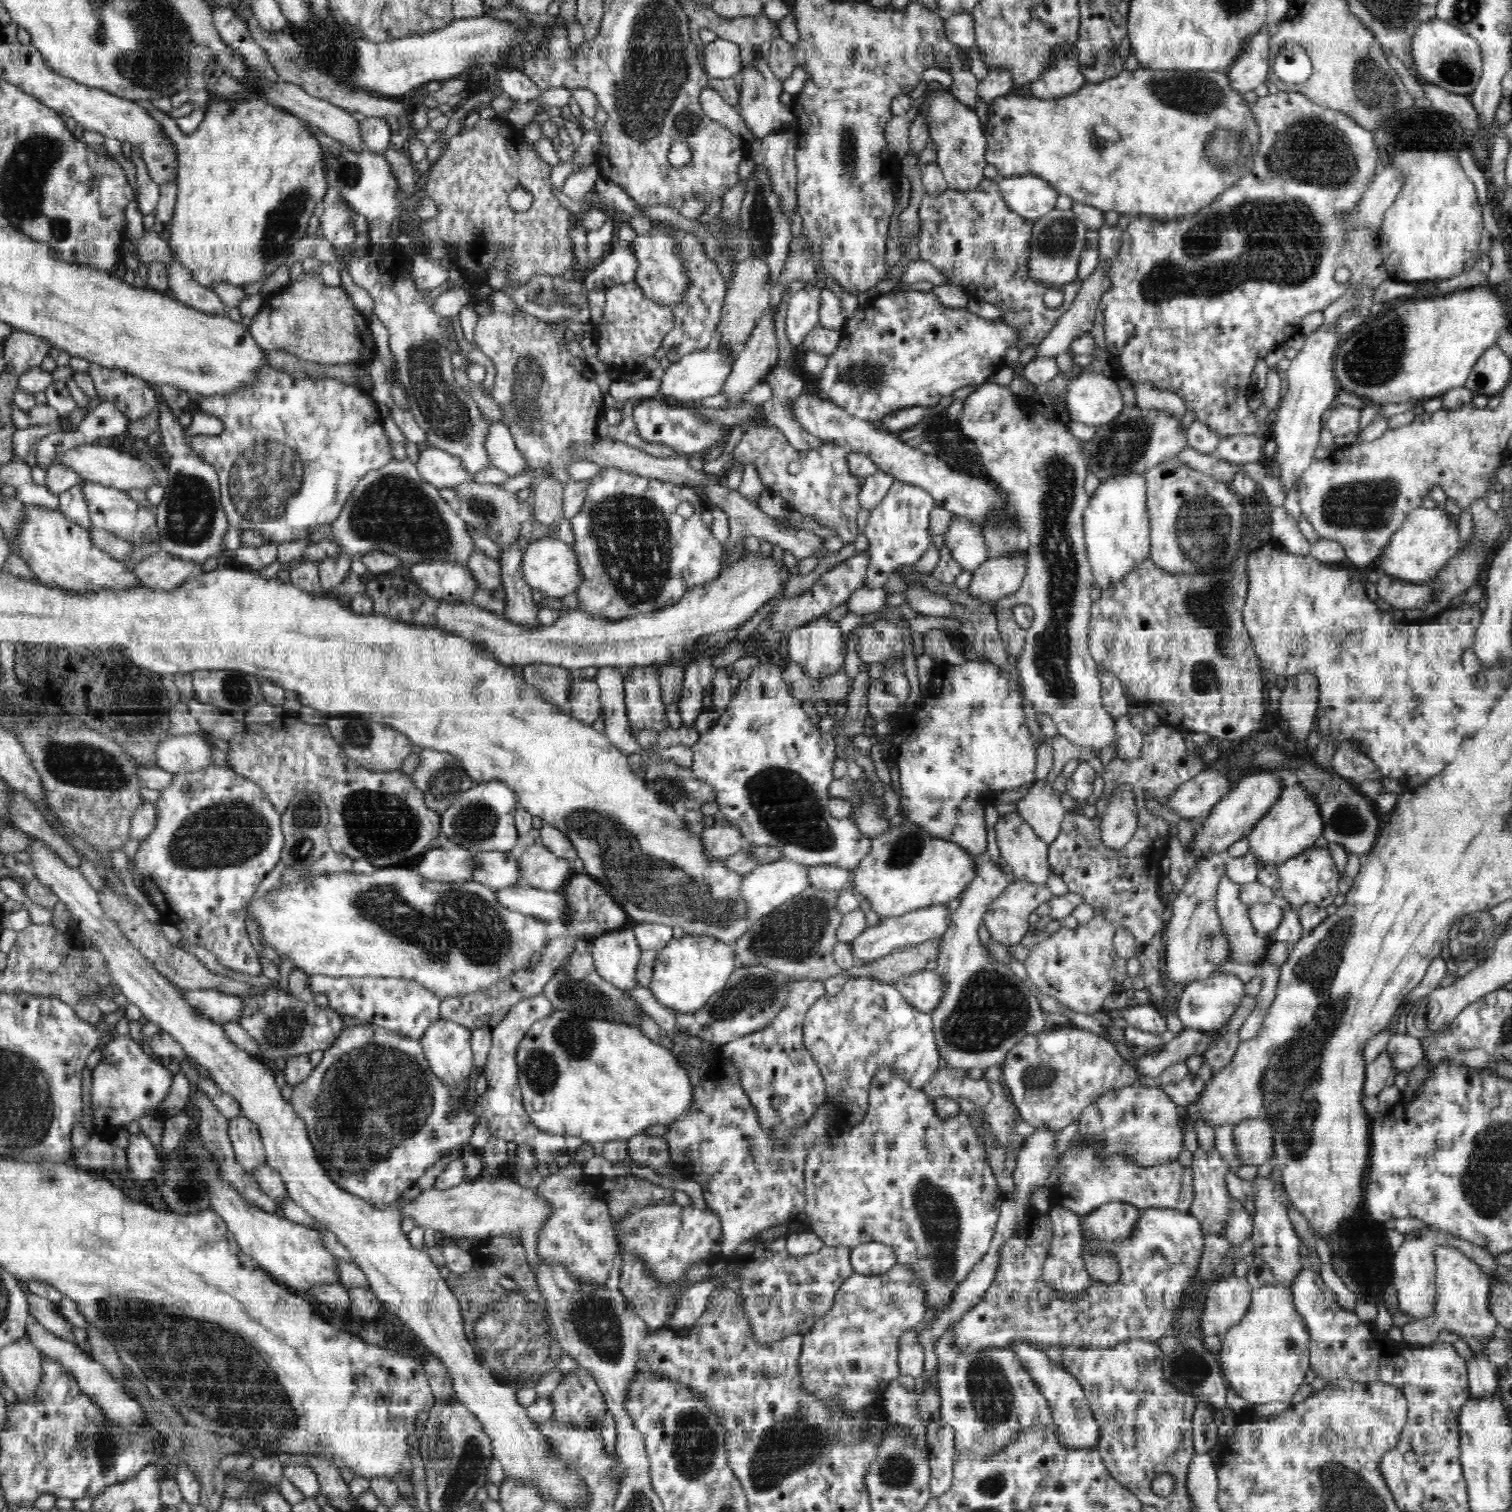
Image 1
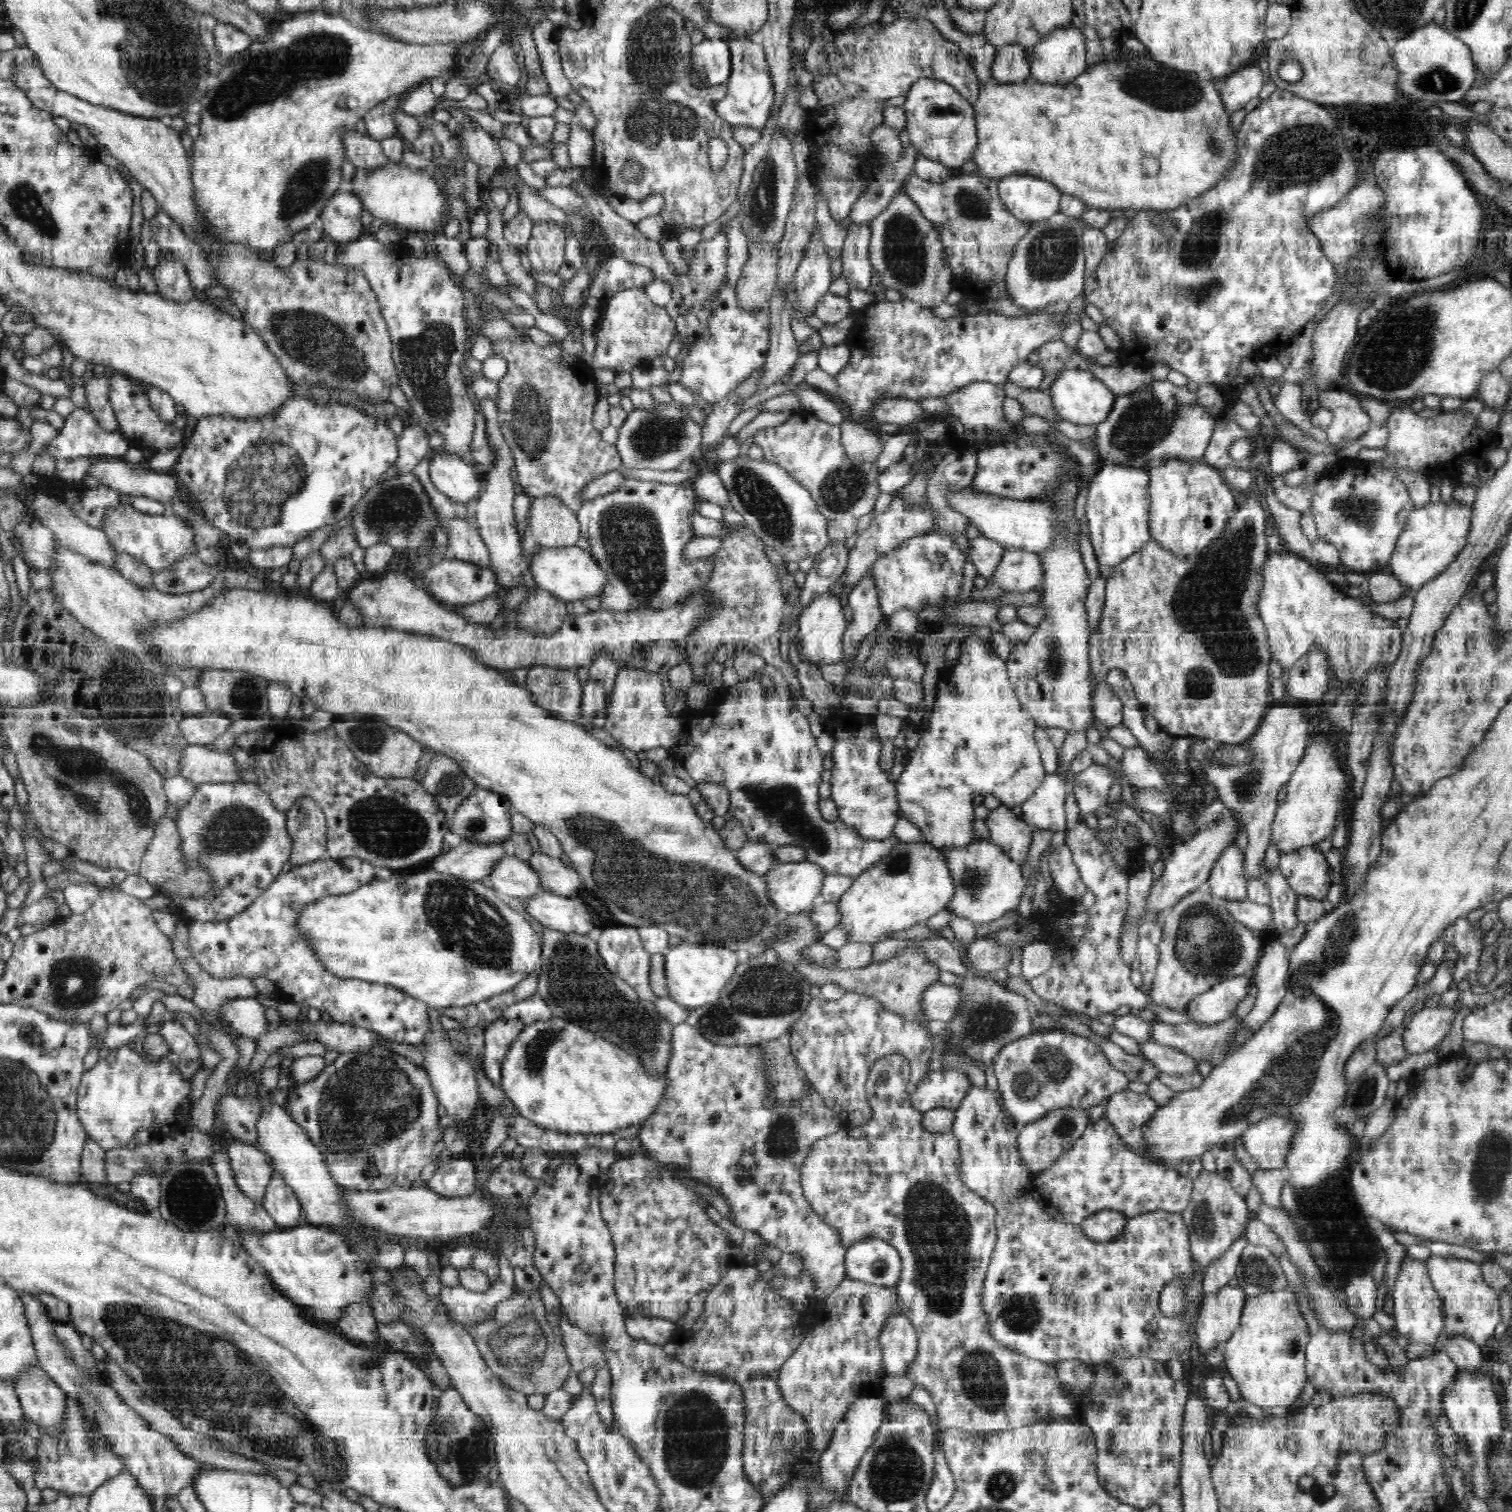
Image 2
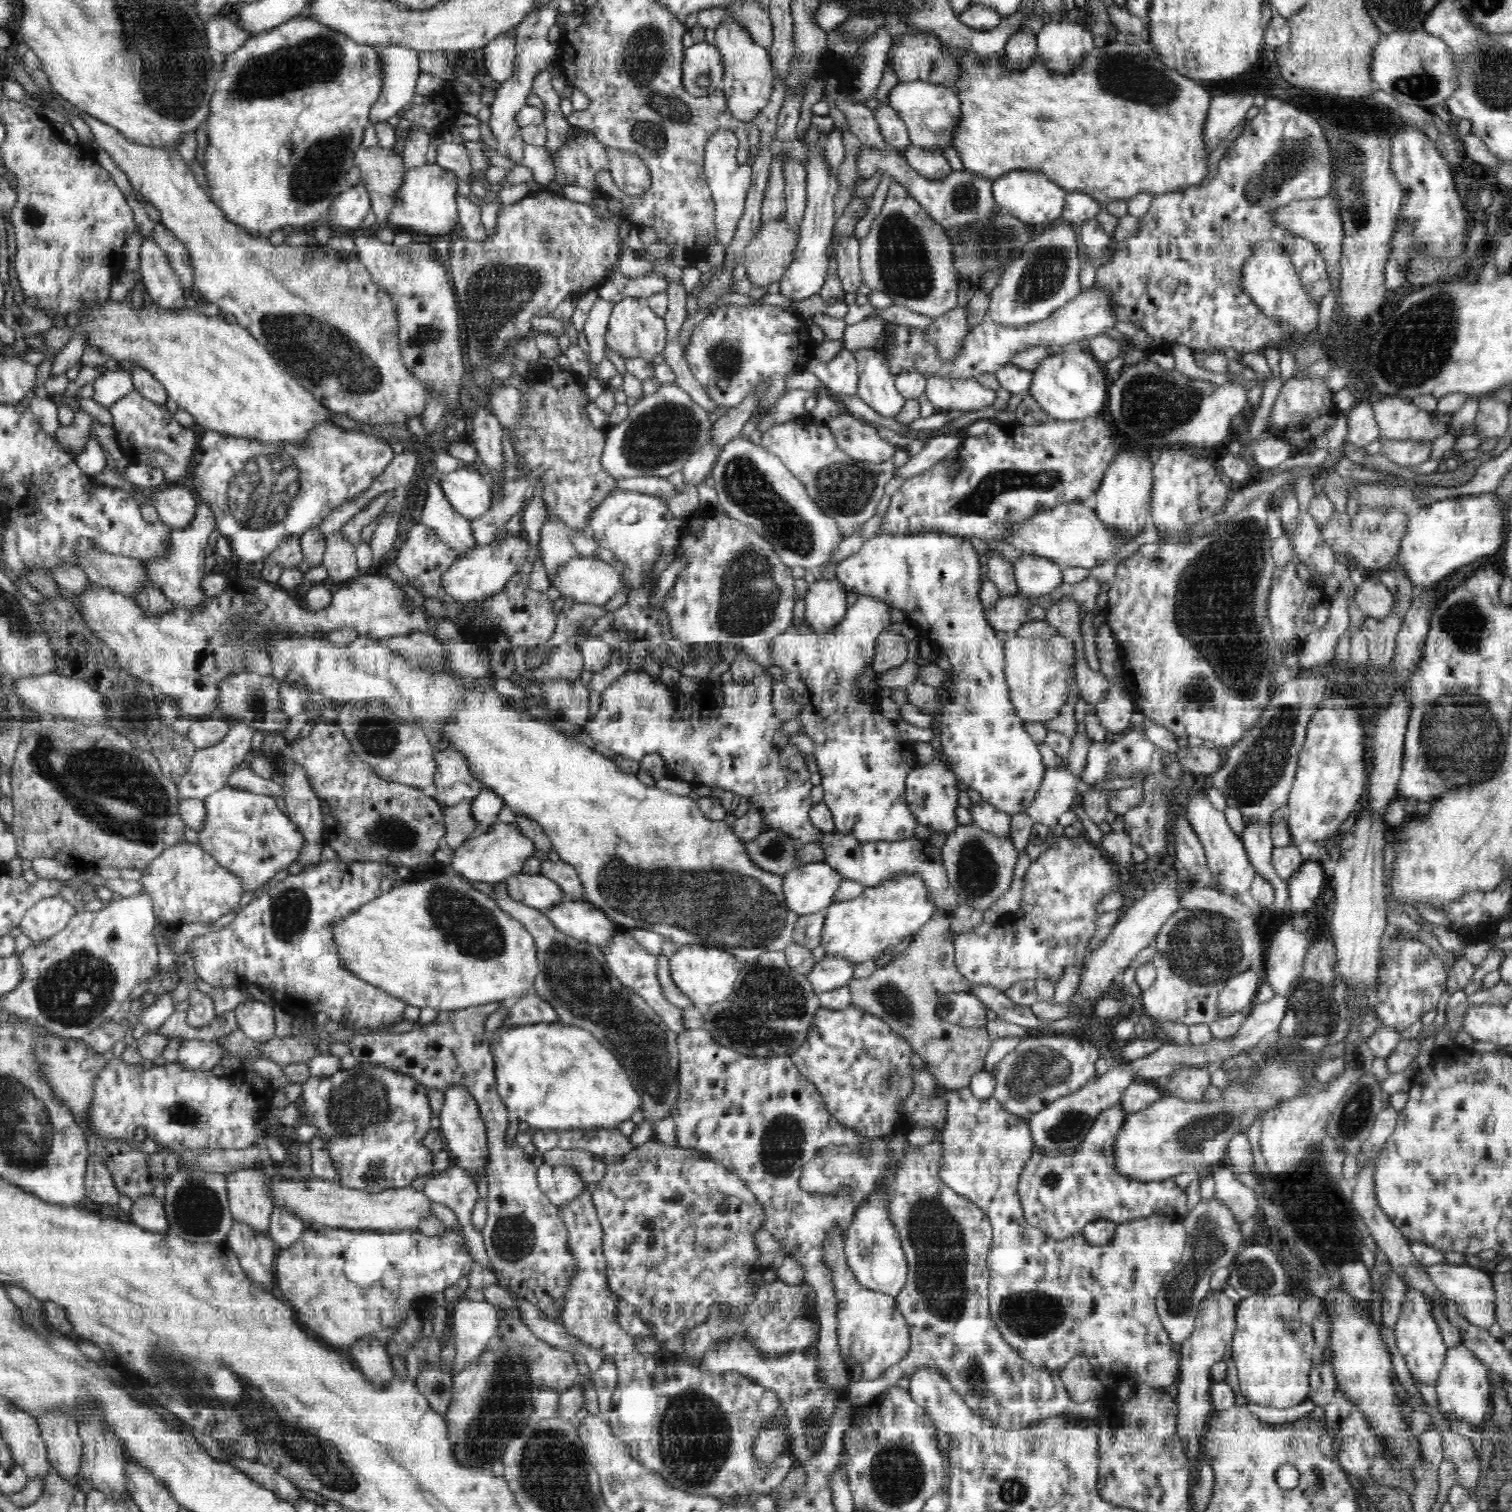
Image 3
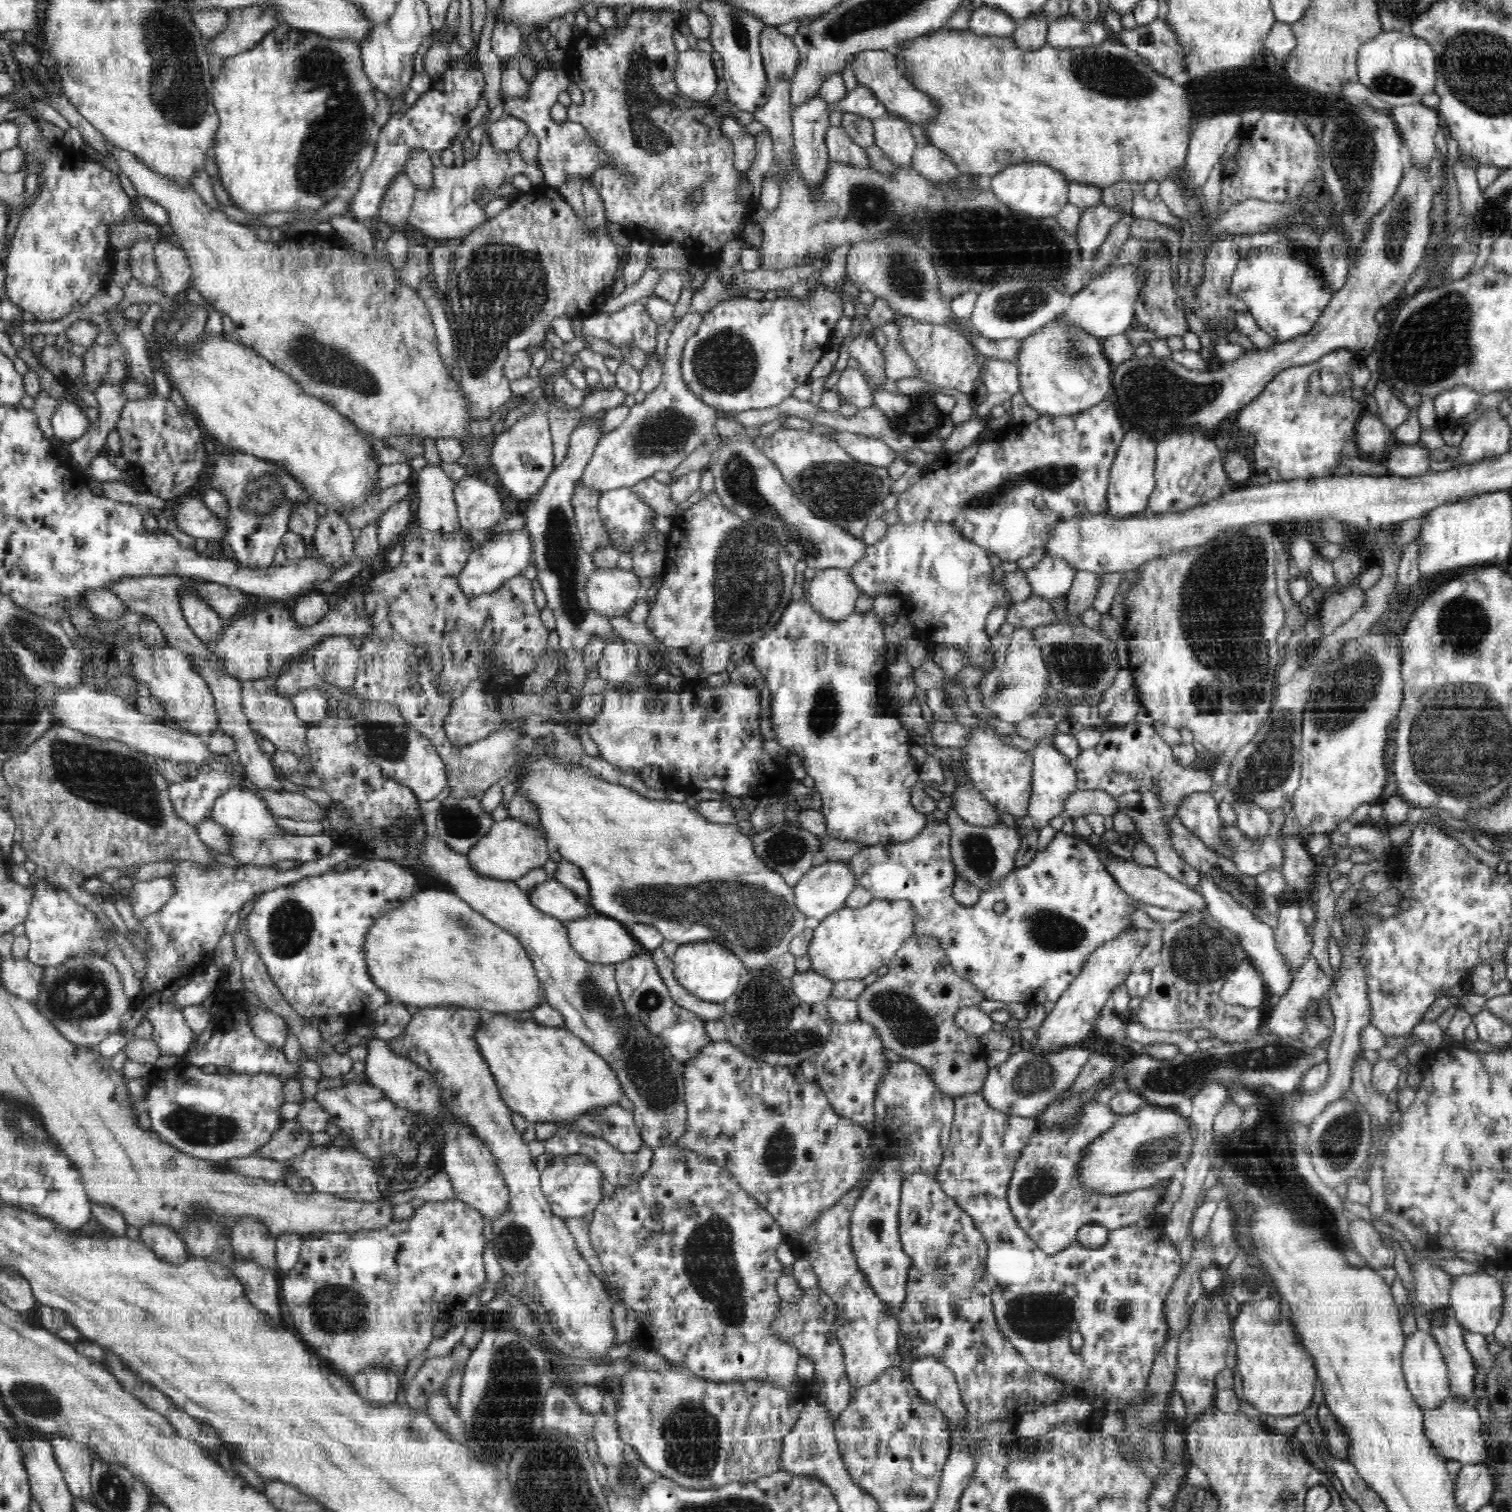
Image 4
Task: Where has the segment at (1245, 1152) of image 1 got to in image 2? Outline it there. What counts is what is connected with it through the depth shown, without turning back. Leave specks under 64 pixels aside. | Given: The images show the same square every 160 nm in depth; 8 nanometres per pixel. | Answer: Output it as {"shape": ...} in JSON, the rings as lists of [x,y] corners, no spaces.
{"shape":[[[1270,1116],[1244,1130],[1242,1139],[1246,1151],[1264,1170],[1286,1169],[1286,1156],[1290,1152],[1296,1123],[1288,1117]]]}

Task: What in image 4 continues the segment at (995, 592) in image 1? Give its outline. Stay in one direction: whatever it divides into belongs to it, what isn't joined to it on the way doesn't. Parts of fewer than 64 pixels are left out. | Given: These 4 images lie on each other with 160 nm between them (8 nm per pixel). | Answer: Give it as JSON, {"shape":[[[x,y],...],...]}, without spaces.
{"shape":[[[1044,554],[1035,567],[1023,572],[1032,587],[1033,594],[1052,600],[1067,594],[1076,571],[1063,558]]]}

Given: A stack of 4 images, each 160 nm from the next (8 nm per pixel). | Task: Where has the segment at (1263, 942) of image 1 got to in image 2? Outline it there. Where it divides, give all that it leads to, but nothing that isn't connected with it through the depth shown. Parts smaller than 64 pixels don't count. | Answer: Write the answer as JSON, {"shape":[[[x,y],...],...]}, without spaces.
{"shape":[[[1234,844],[1228,845],[1216,859],[1209,877],[1211,893],[1224,901],[1247,899],[1244,853]]]}

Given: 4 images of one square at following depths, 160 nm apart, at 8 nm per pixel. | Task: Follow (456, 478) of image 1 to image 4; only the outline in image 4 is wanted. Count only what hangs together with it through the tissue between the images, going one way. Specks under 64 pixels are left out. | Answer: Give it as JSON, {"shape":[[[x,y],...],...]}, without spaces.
{"shape":[[[481,475],[461,478],[454,488],[457,515],[461,526],[472,528],[494,528],[510,514],[504,513],[502,497],[497,485]]]}

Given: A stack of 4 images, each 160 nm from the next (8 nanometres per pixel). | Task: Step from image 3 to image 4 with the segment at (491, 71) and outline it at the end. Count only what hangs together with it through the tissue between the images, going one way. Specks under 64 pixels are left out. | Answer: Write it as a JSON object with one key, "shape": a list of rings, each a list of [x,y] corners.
{"shape":[[[498,21],[491,37],[491,47],[494,53],[498,55],[501,61],[501,68],[511,56],[519,56],[522,48],[522,32],[521,27],[514,23],[506,23],[506,21]]]}

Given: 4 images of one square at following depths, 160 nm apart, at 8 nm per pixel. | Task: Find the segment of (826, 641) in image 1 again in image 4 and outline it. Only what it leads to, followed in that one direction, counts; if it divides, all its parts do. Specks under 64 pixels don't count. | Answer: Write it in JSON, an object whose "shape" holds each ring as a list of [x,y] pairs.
{"shape":[[[819,569],[810,580],[807,596],[818,615],[838,621],[855,612],[860,589],[856,588],[847,569]]]}

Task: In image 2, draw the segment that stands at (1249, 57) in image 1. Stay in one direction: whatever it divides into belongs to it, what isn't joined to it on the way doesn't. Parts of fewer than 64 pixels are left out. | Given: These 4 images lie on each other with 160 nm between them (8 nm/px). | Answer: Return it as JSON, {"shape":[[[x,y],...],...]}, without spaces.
{"shape":[[[1246,66],[1231,74],[1224,88],[1220,88],[1220,98],[1227,114],[1234,114],[1246,106],[1264,86],[1264,76],[1256,66]]]}

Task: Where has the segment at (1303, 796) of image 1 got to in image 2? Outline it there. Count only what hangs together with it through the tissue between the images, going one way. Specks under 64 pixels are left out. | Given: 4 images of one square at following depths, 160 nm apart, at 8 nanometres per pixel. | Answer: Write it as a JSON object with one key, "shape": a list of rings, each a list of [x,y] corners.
{"shape":[[[1312,738],[1306,754],[1297,765],[1291,780],[1287,782],[1287,796],[1279,804],[1275,820],[1272,822],[1272,840],[1280,854],[1291,853],[1302,847],[1317,846],[1332,836],[1332,828],[1342,815],[1342,806],[1346,804],[1346,790],[1350,776],[1344,772],[1336,746],[1328,738]]]}

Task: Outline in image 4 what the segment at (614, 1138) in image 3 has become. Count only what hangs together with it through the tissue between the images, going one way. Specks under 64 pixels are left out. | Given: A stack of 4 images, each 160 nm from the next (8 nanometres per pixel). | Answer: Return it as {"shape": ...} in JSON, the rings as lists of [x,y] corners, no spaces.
{"shape":[[[566,1126],[560,1128],[552,1138],[544,1140],[544,1146],[546,1152],[552,1154],[552,1156],[586,1155],[598,1169],[603,1171],[605,1179],[614,1186],[626,1186],[626,1184],[638,1182],[644,1176],[644,1172],[650,1168],[653,1156],[653,1149],[644,1144],[638,1152],[620,1152],[599,1136],[586,1136],[579,1130],[567,1128]]]}

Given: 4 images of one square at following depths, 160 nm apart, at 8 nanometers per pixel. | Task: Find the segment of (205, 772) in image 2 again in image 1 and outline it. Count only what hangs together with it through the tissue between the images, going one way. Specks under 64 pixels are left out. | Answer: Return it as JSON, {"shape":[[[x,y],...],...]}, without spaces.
{"shape":[[[172,735],[158,746],[157,767],[174,775],[204,771],[213,764],[211,747],[204,735]]]}

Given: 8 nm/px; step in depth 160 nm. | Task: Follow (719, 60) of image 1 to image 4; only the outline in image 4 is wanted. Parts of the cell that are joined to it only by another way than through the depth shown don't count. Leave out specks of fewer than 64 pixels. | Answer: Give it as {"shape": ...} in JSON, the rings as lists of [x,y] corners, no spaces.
{"shape":[[[697,48],[680,52],[675,68],[675,81],[679,92],[694,101],[710,100],[716,94],[718,84],[712,63],[711,54]]]}

